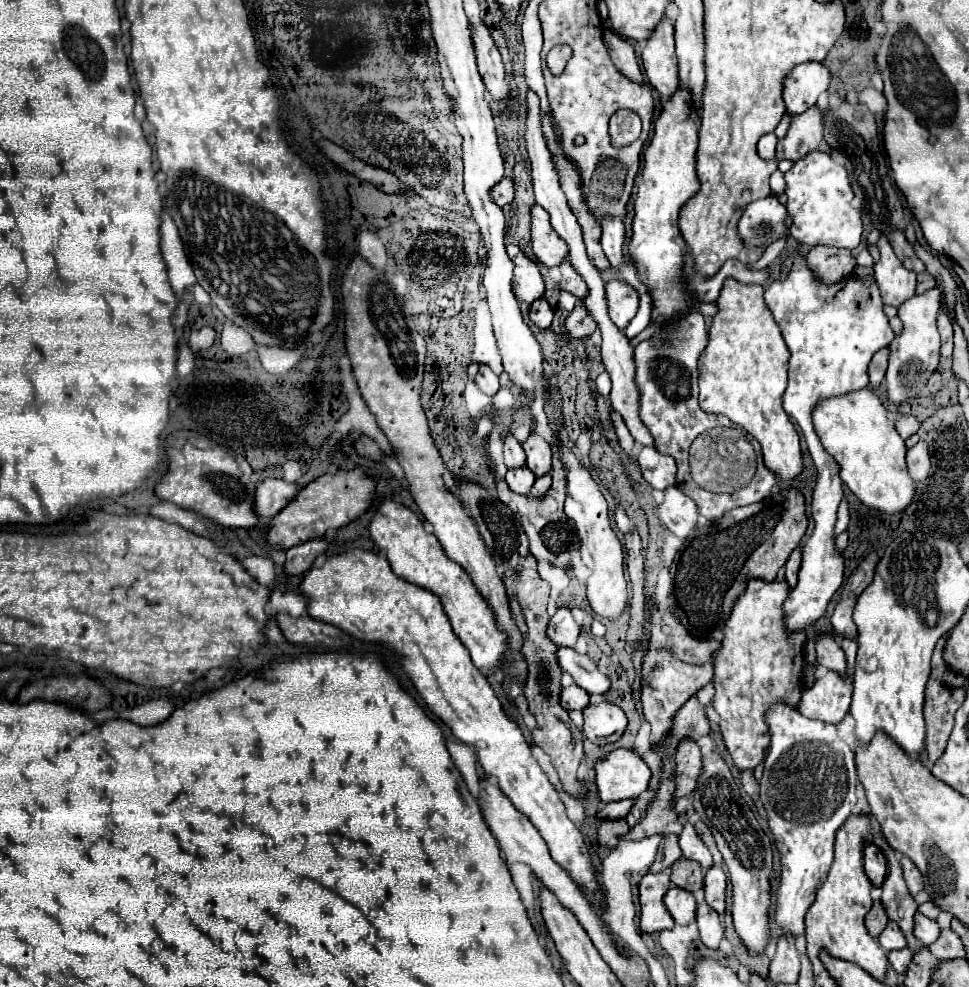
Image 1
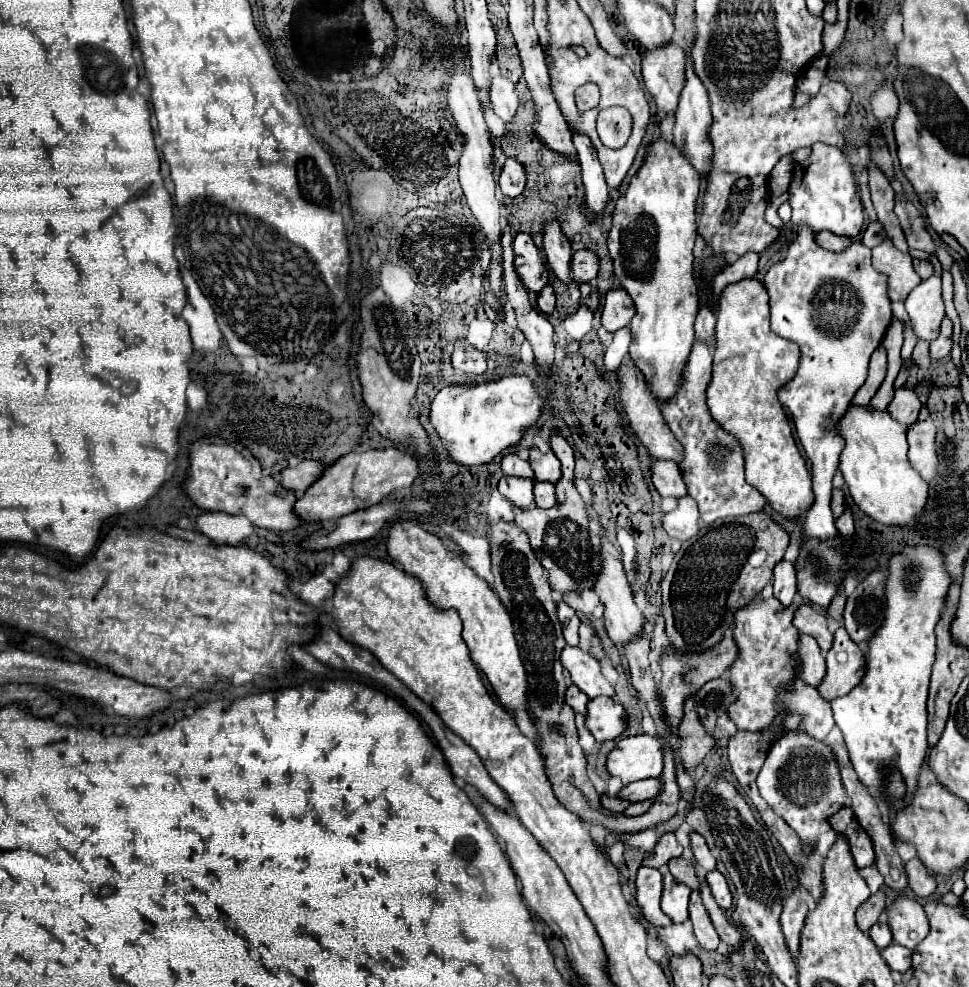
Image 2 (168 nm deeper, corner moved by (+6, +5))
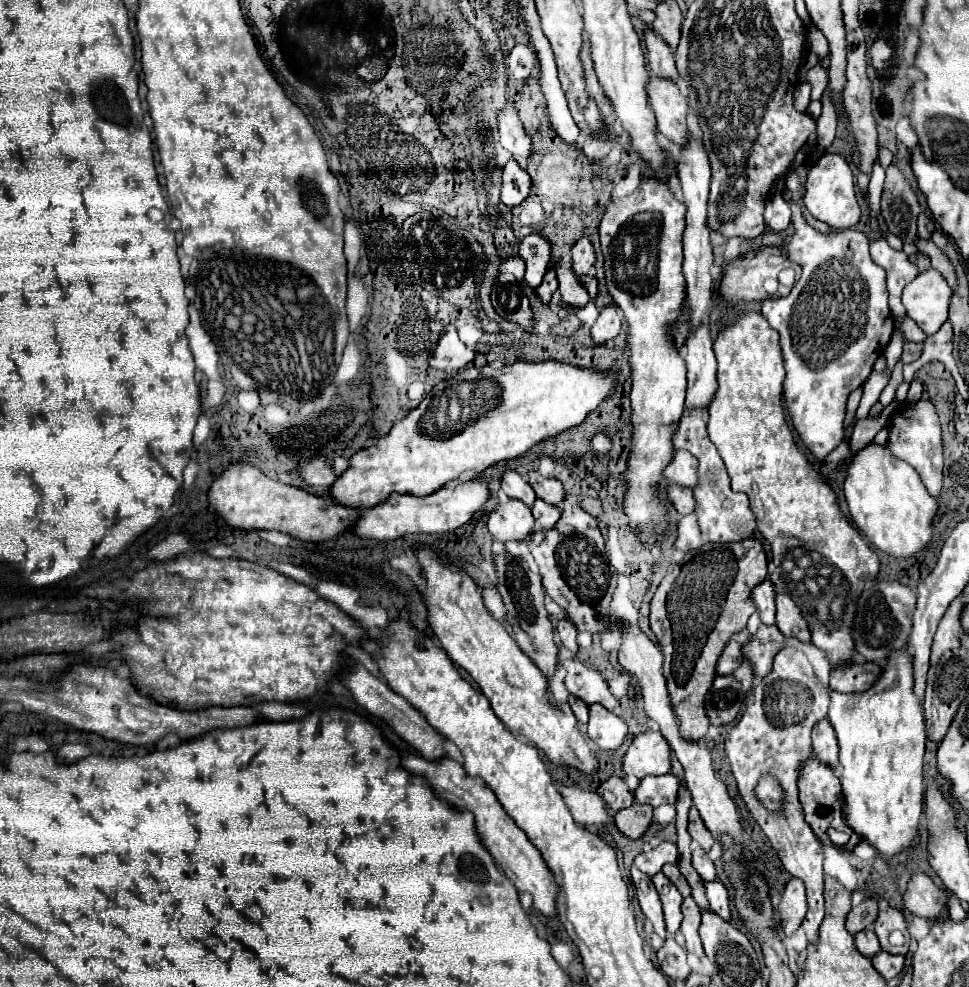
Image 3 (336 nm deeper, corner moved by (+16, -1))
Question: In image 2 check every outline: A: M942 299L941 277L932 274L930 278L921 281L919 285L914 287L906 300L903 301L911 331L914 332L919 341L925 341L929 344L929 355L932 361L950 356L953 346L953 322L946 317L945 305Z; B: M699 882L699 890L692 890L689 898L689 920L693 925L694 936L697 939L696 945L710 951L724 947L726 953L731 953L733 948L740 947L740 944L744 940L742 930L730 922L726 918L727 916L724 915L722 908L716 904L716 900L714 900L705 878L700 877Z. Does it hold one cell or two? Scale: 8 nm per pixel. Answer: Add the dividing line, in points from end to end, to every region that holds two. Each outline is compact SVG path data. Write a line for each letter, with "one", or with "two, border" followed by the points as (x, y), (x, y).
A: two, border (945, 315), (940, 322), (937, 337), (928, 343)
B: two, border (699, 889), (701, 901), (719, 936), (722, 946)

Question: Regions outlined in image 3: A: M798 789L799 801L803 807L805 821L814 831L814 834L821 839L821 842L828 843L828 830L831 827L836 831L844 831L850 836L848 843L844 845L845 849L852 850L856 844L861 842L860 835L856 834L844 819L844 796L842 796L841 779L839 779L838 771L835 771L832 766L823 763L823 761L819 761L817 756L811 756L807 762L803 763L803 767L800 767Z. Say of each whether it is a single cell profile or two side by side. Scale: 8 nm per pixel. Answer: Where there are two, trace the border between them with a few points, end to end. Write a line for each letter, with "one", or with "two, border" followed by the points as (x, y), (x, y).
A: one

